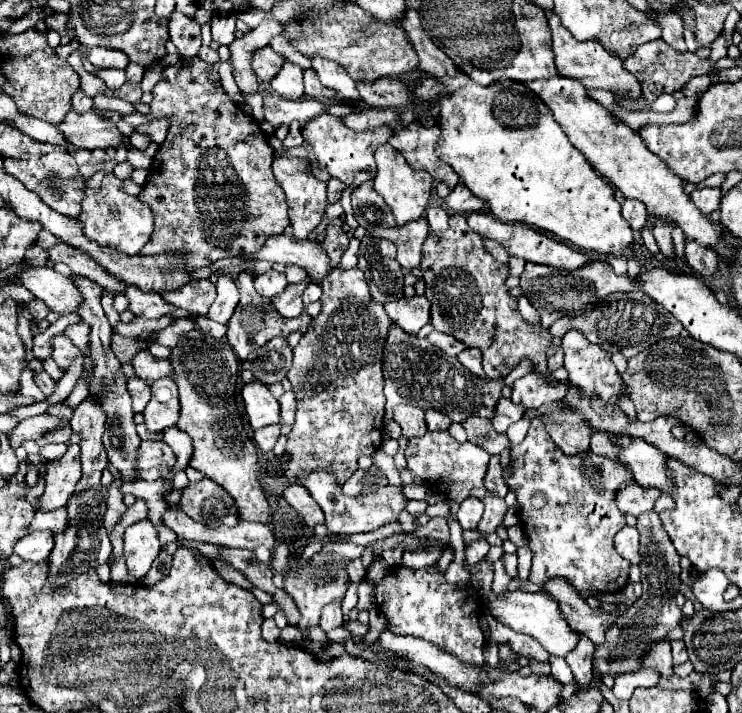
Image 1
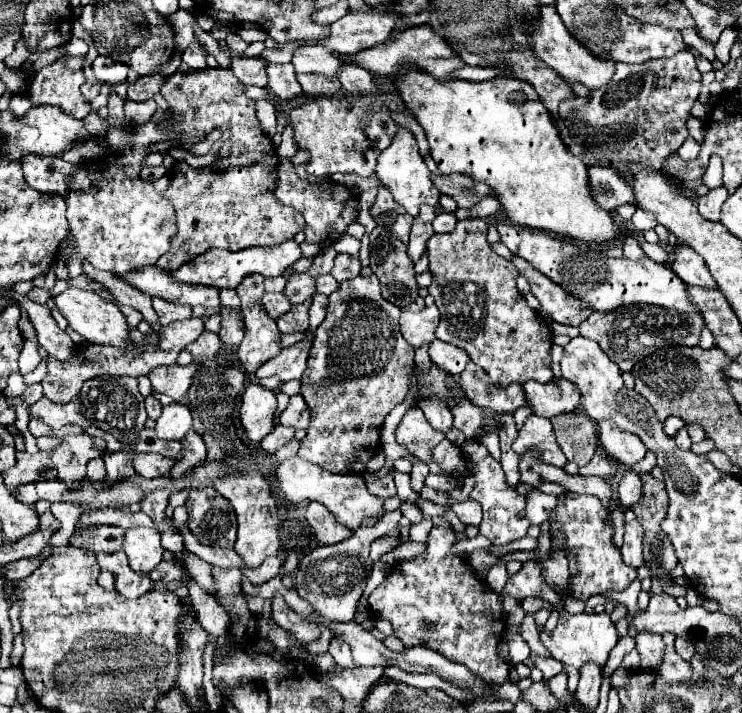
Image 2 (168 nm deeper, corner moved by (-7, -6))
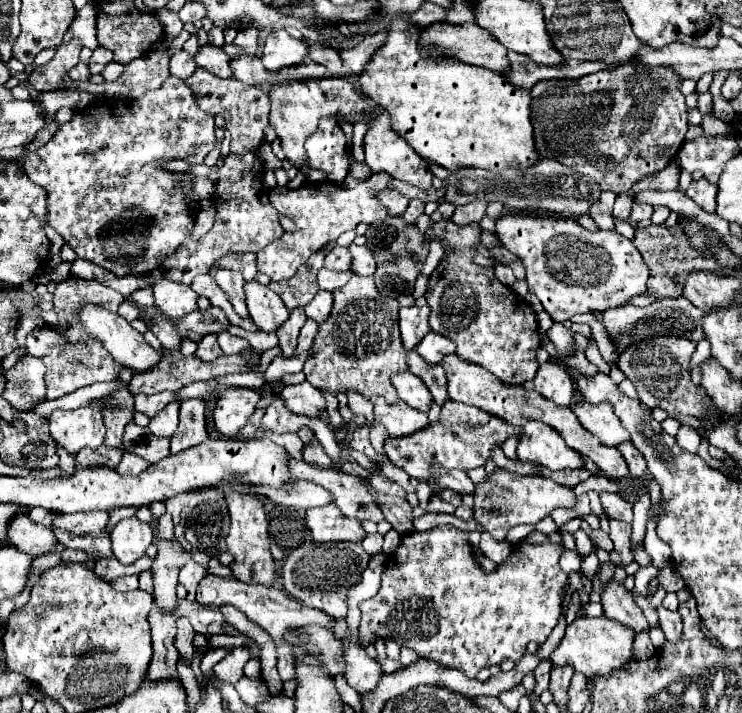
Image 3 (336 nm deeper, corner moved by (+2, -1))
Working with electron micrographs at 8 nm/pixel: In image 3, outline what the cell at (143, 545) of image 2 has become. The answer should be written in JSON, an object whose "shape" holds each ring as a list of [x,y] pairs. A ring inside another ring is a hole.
{"shape":[[[138,518],[120,520],[110,534],[114,558],[122,564],[132,564],[144,556],[146,548],[154,540],[154,536],[150,536],[150,528],[150,524],[144,524]]]}

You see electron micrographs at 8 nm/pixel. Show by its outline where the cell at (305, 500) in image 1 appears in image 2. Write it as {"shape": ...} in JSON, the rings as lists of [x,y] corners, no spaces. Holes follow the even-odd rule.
{"shape":[[[317,501],[309,503],[305,517],[315,531],[315,537],[323,545],[333,545],[351,537],[351,533],[347,533],[347,529],[343,529],[343,525],[339,525],[335,517],[331,517],[331,513],[327,513],[327,509],[323,509],[323,505],[319,505]]]}

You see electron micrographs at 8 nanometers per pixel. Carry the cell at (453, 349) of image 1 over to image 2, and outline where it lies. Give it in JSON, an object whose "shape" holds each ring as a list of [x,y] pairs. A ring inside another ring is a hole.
{"shape":[[[435,339],[429,345],[429,357],[435,365],[439,365],[441,369],[445,369],[451,375],[459,375],[469,361],[469,357],[463,349],[455,347],[455,345],[449,345],[445,341],[439,341],[439,339]]]}

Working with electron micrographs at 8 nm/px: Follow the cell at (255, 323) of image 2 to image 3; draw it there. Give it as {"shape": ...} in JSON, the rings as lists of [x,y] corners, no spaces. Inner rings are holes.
{"shape":[[[218,270],[214,280],[224,290],[224,294],[228,296],[236,314],[242,318],[248,318],[248,310],[246,310],[246,302],[244,302],[244,290],[242,290],[242,286],[244,286],[242,274],[234,272],[234,270]]]}

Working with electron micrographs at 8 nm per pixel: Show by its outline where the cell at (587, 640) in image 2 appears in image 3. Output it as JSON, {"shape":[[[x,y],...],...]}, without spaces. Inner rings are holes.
{"shape":[[[606,616],[600,618],[578,618],[568,628],[560,646],[552,652],[550,662],[554,666],[572,664],[576,672],[582,672],[586,678],[608,676],[614,670],[624,668],[634,658],[634,630],[626,628]]]}

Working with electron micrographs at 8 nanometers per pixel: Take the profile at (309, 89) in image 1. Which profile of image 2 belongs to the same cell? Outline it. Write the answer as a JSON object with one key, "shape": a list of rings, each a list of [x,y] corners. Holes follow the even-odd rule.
{"shape":[[[299,75],[299,81],[305,95],[309,97],[331,97],[341,91],[339,79],[327,81],[327,77],[319,77],[319,75]]]}

